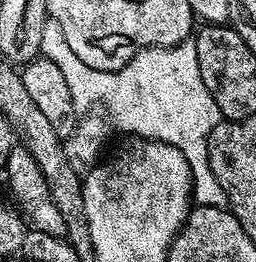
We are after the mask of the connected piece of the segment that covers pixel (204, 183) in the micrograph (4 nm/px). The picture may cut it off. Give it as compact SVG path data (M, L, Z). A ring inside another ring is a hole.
M49 22L43 30L40 55L59 66L78 110L93 110L96 104L102 104L108 119L116 127L118 124L123 131L133 132L129 134L143 140L158 140L175 146L175 150L187 158L187 166L191 170L194 205L203 208L226 207L227 194L223 194L223 186L215 182L207 154L211 130L215 130L223 117L219 106L215 106L215 98L211 98L211 90L203 86L199 58L195 58L192 39L173 48L143 48L118 72L100 72L79 62L79 58L71 54L71 46L67 46L63 30Z

